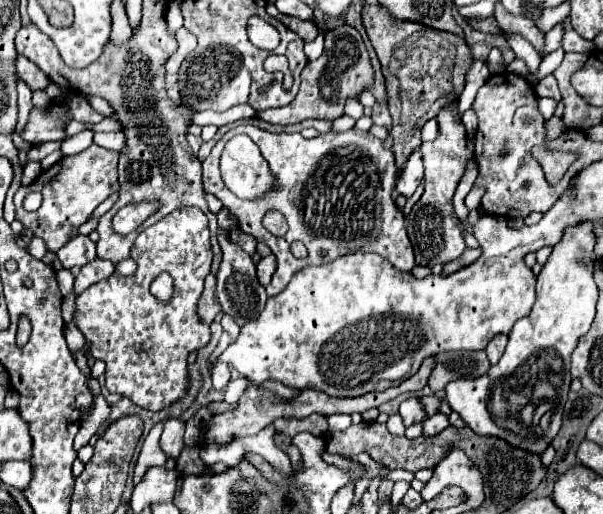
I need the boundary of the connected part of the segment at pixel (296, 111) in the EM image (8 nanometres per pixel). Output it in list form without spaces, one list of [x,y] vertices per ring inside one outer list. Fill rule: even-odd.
[[[342,25],[332,29],[326,35],[326,47],[320,59],[308,61],[302,71],[302,85],[296,99],[280,109],[264,109],[256,111],[256,117],[274,125],[294,125],[304,119],[338,119],[344,113],[344,103],[348,97],[356,97],[362,89],[368,89],[374,81],[374,71],[370,65],[368,51],[362,43],[360,33],[350,27]]]

